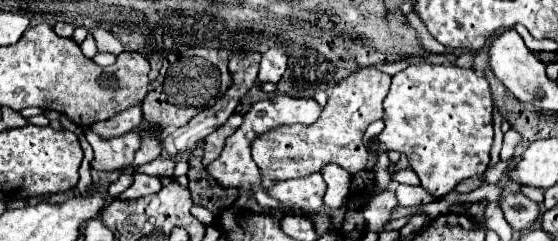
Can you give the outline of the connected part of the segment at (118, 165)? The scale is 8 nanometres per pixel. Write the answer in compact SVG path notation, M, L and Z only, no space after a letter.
M87 130L85 138L89 144L95 144L95 158L91 162L91 168L95 170L113 172L121 170L123 166L131 166L133 154L139 150L139 134L135 132L117 136L113 140L105 140L95 132Z

